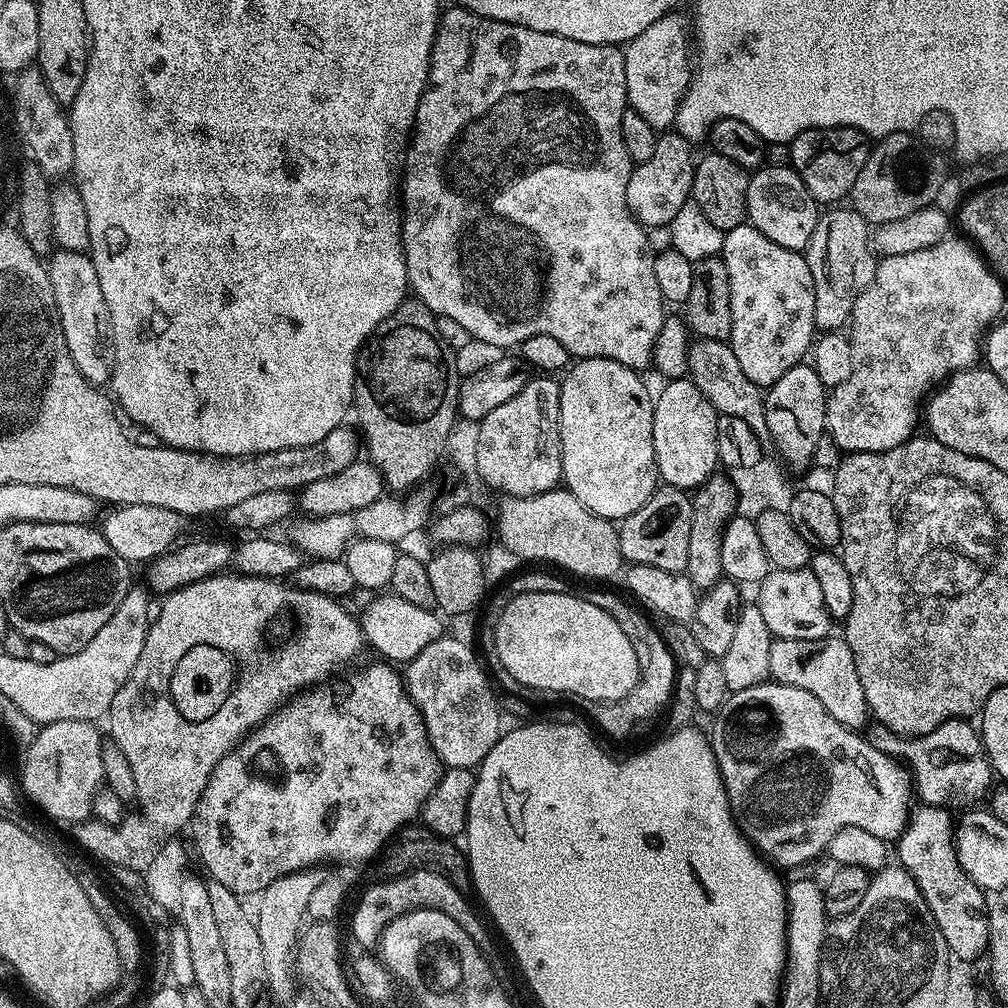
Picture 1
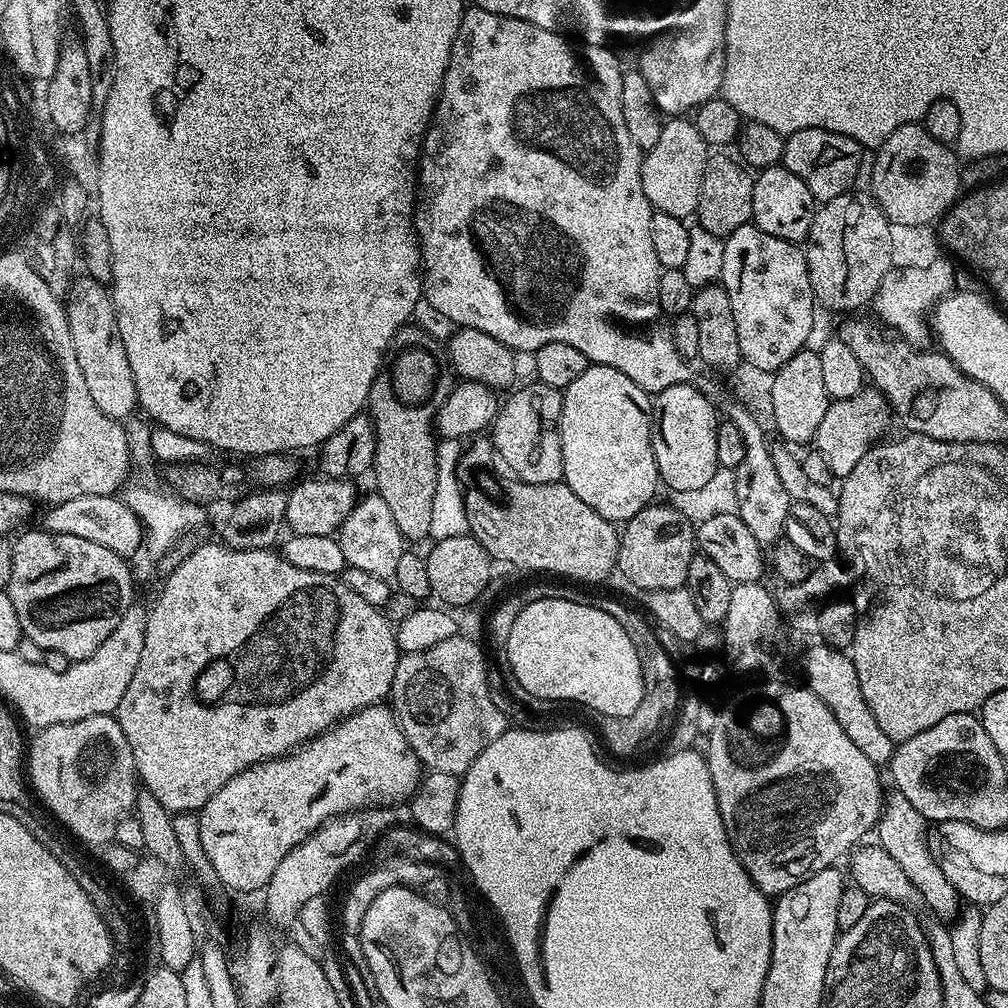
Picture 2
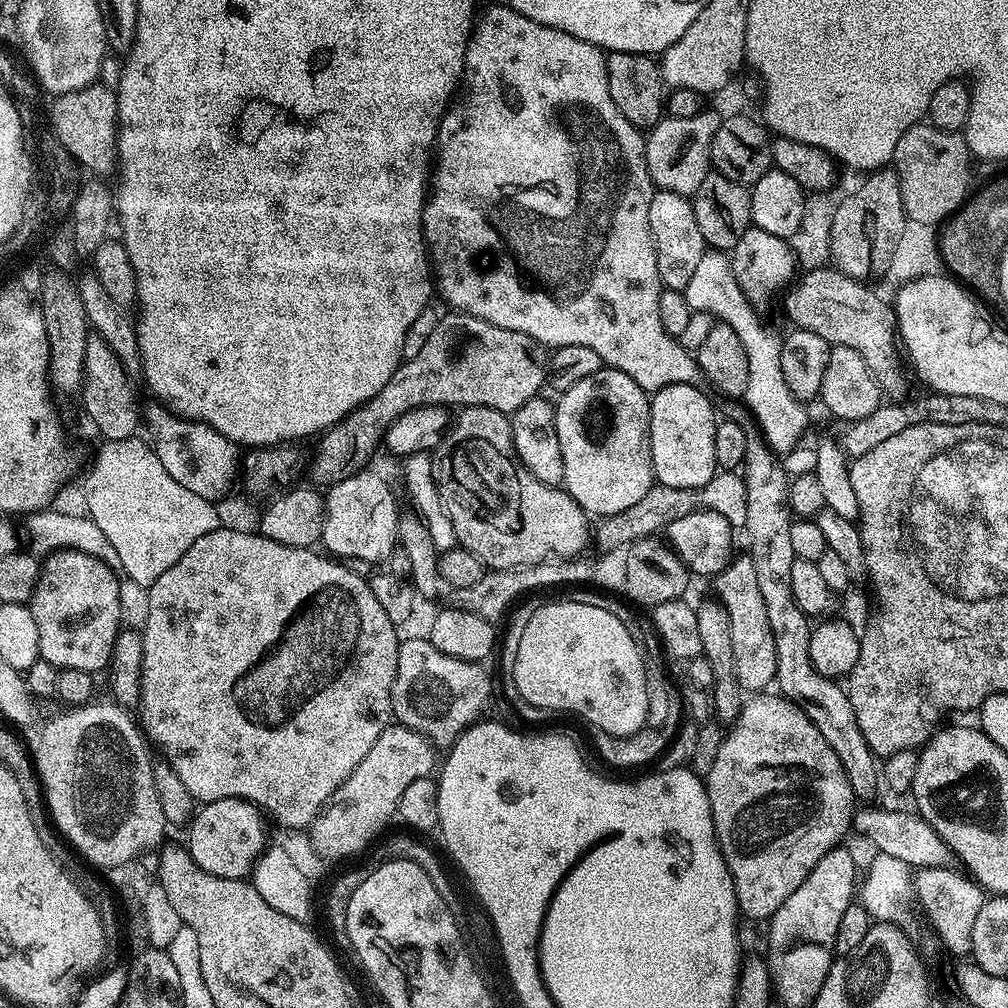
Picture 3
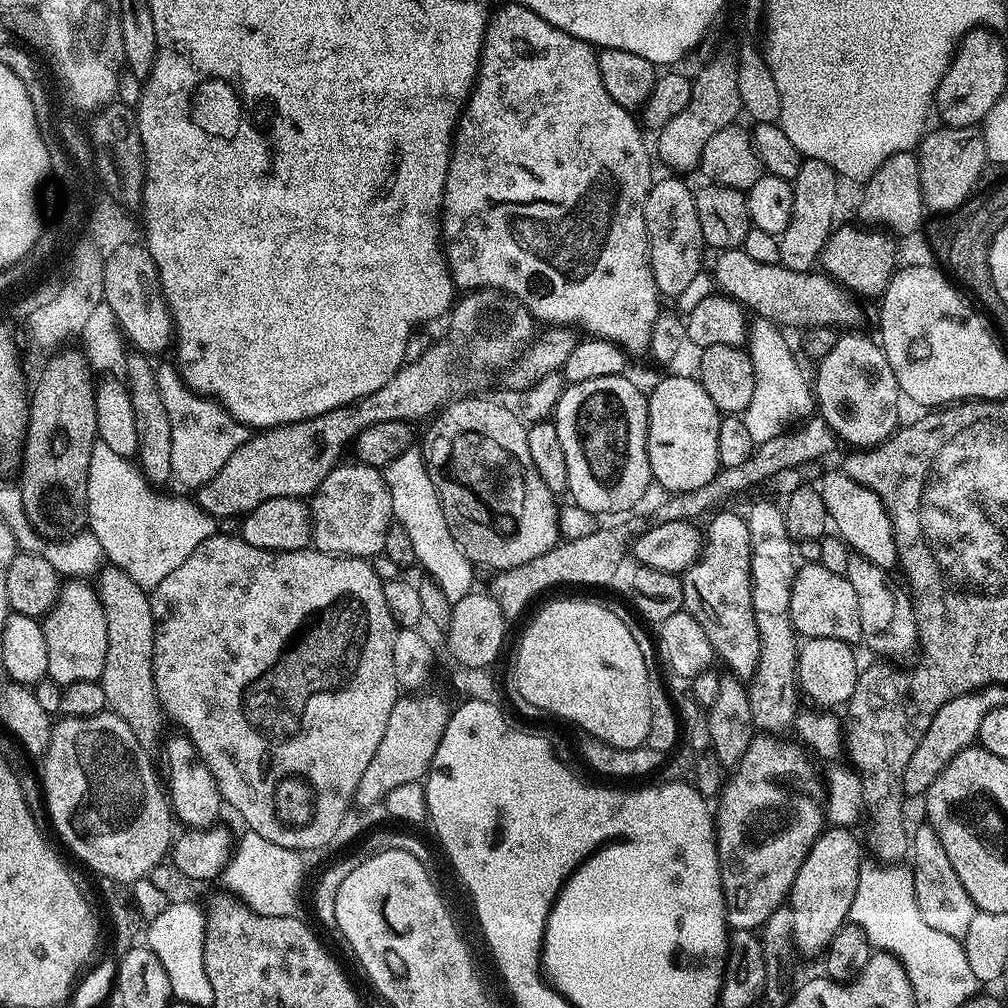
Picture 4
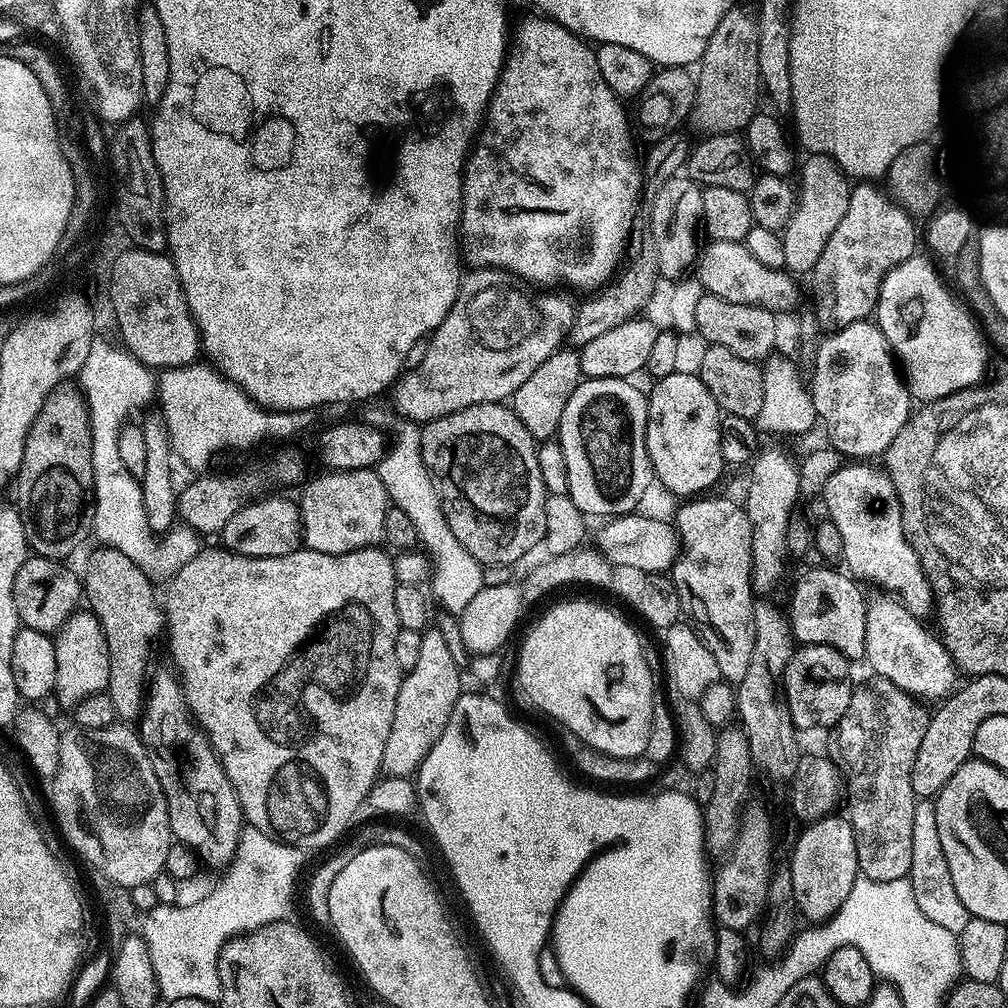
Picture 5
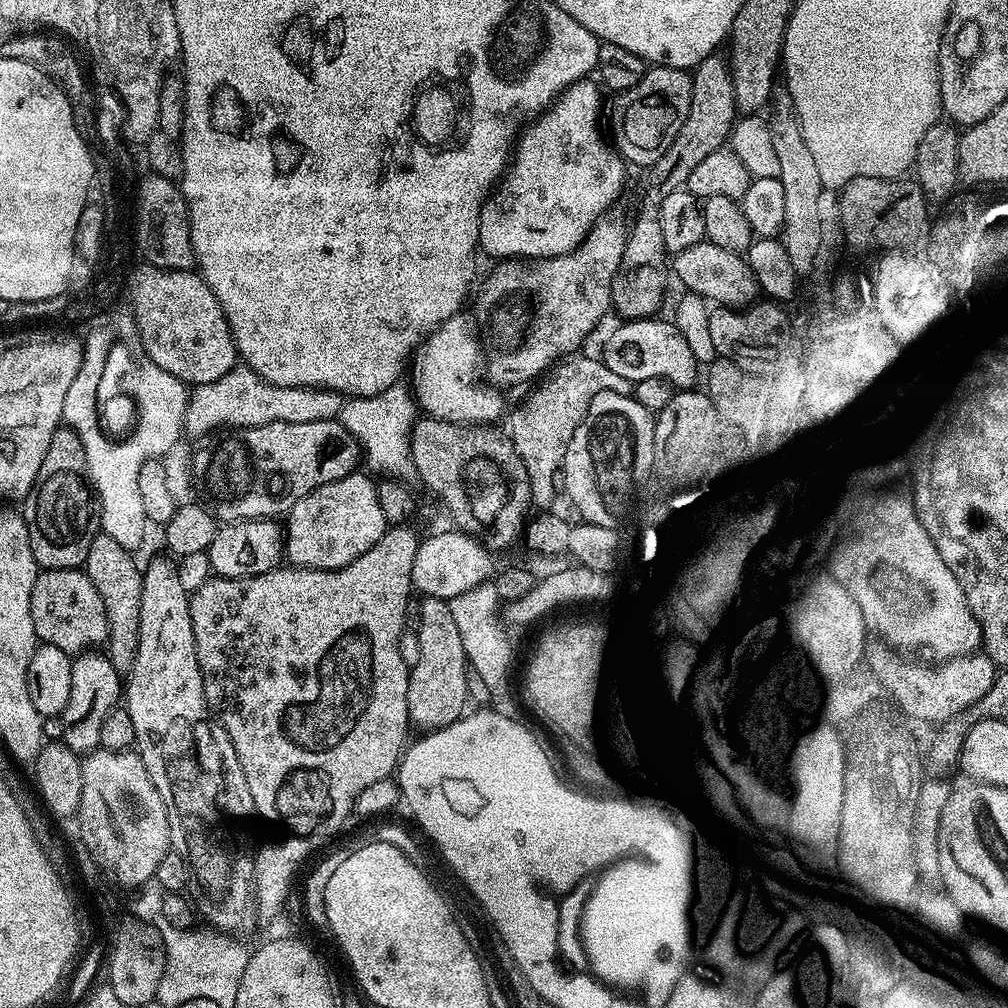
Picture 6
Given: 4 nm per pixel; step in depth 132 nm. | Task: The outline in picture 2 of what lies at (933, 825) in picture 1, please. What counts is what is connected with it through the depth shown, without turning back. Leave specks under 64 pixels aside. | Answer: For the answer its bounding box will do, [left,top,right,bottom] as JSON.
[874,790,962,922]

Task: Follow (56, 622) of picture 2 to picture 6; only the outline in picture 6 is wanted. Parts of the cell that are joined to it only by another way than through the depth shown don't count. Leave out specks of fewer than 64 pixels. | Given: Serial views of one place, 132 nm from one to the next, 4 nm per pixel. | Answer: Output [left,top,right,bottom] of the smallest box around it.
[62,650,122,754]

